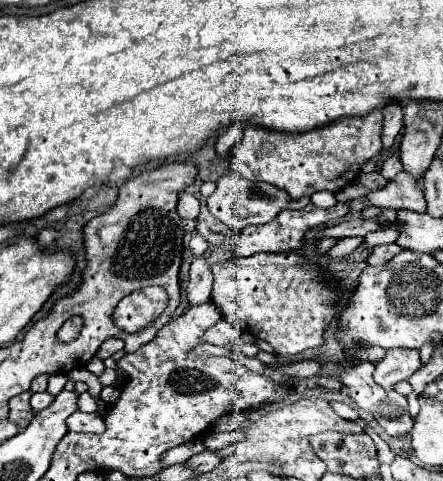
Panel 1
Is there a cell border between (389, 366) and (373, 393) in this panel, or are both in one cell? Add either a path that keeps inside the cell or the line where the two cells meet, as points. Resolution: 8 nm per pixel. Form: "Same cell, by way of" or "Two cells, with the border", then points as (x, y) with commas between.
Two cells, with the border (375, 363), (375, 371), (372, 373), (373, 380), (388, 391), (394, 389)

